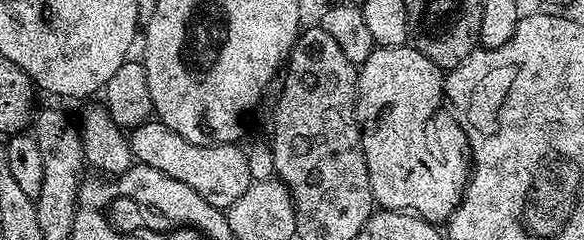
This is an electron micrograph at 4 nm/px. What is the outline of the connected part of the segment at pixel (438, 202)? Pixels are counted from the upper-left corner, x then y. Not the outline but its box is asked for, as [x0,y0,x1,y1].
[357,44,471,224]

